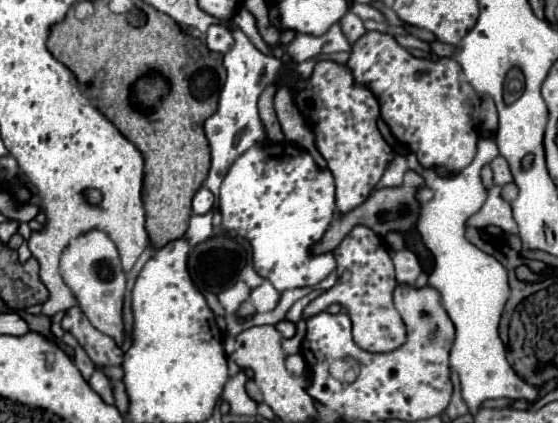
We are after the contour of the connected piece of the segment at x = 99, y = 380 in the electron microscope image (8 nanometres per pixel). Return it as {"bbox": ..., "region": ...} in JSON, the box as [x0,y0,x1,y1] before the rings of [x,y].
{"bbox":[91,369,115,405],"region":[[[97,369],[97,371],[91,375],[91,387],[93,387],[93,391],[95,391],[105,403],[109,403],[109,405],[115,403],[115,399],[113,399],[113,389],[111,389],[111,381],[109,381],[109,377],[107,377],[101,369]]]}

